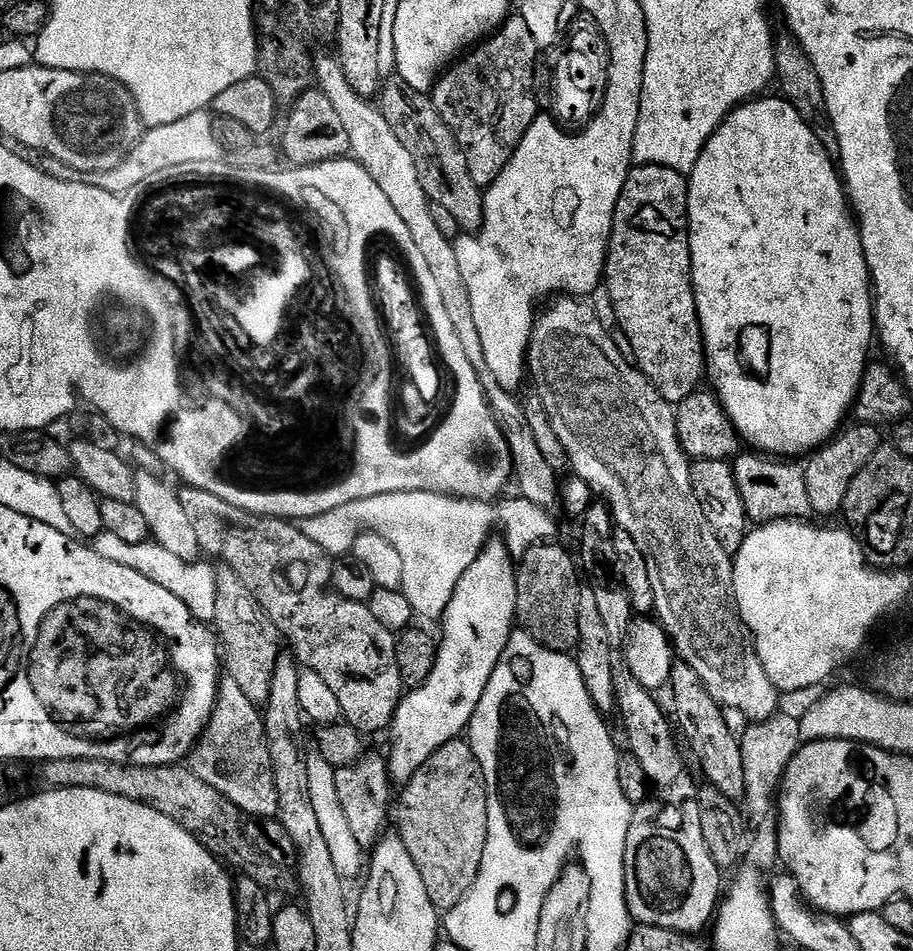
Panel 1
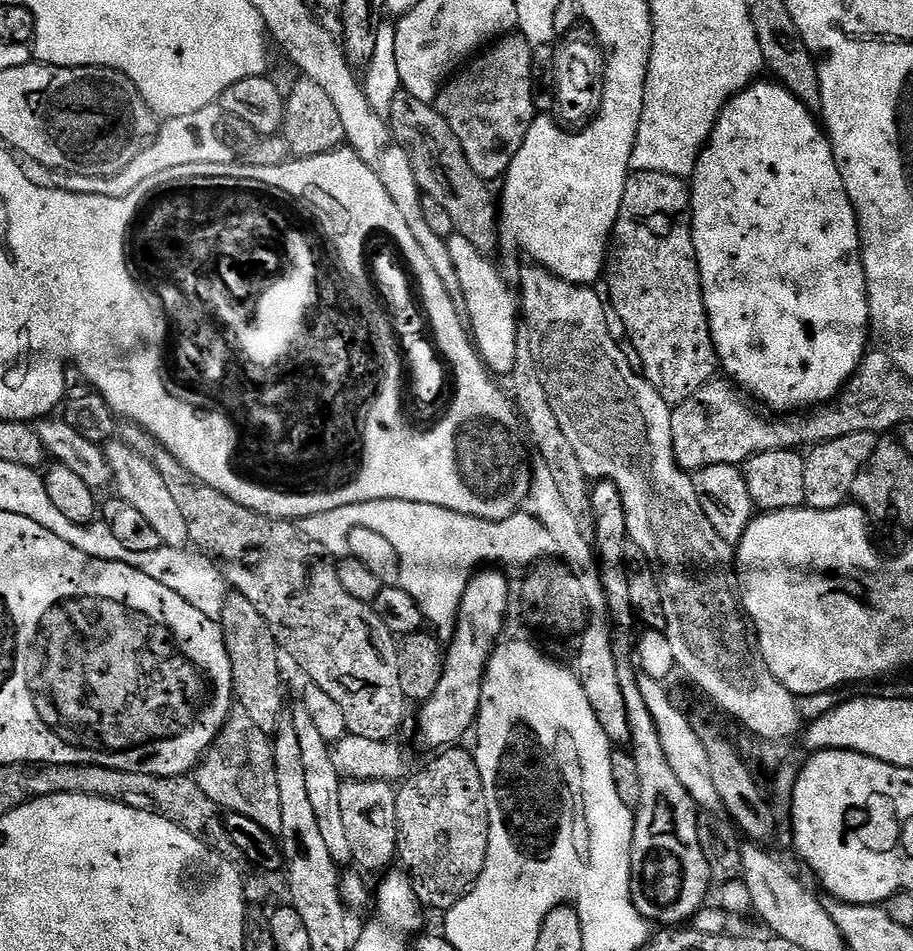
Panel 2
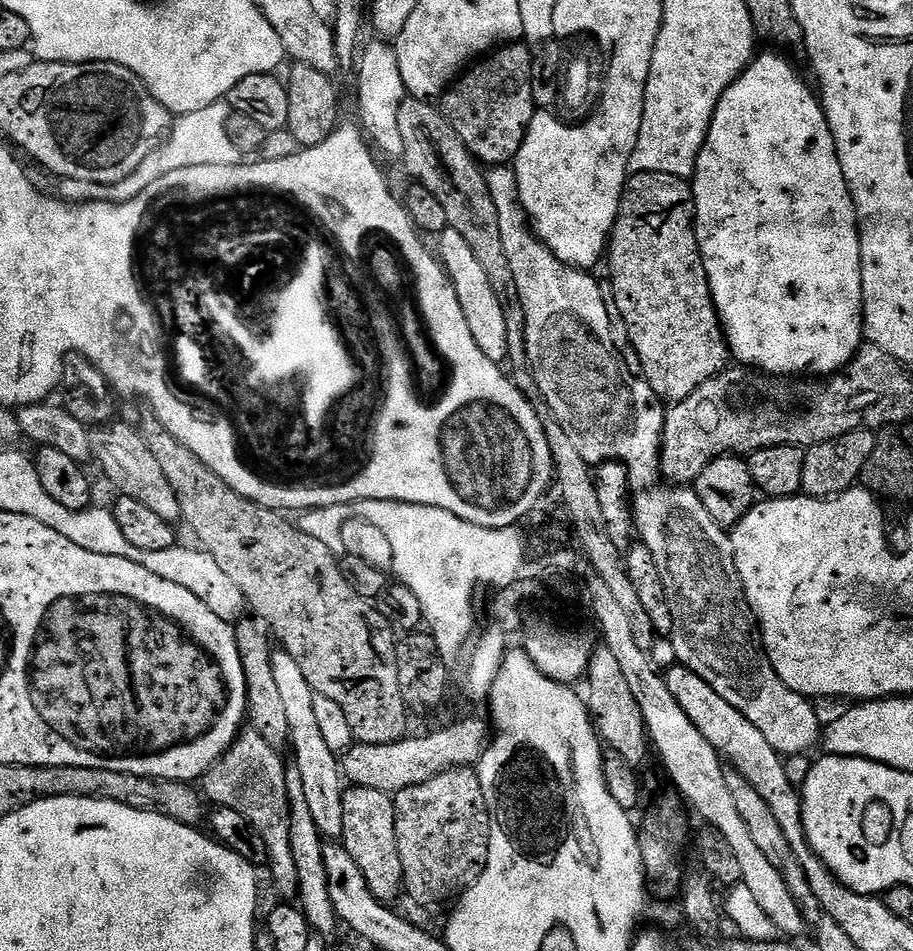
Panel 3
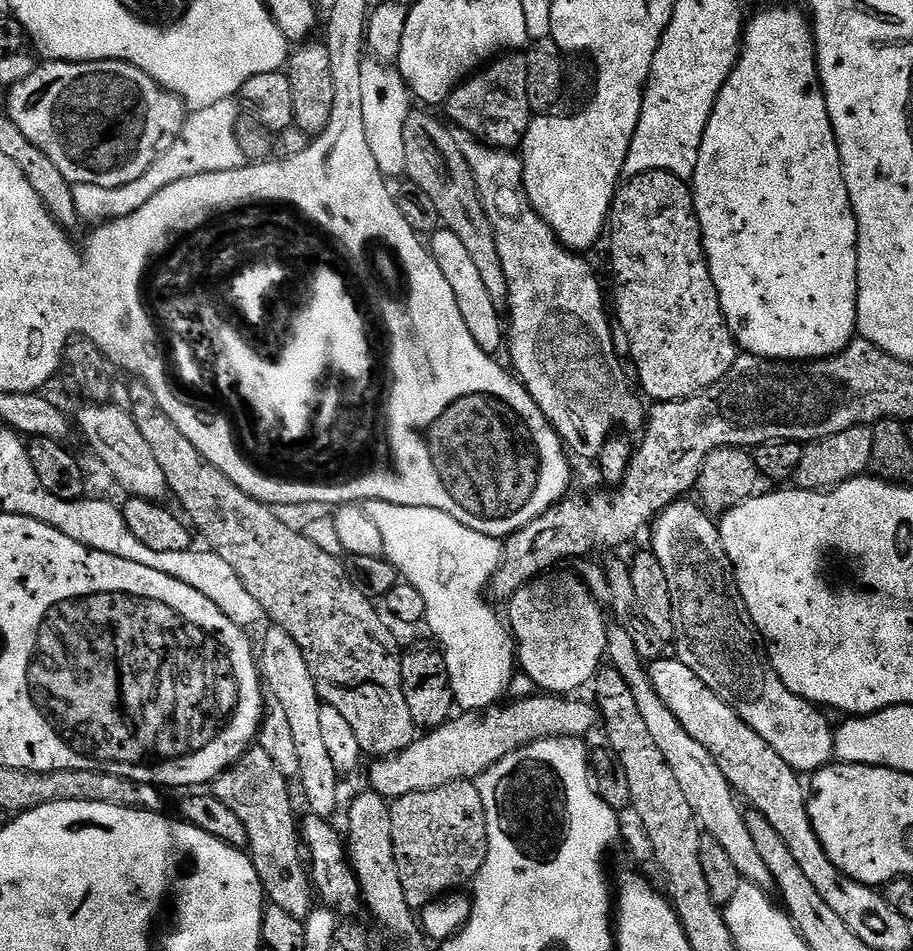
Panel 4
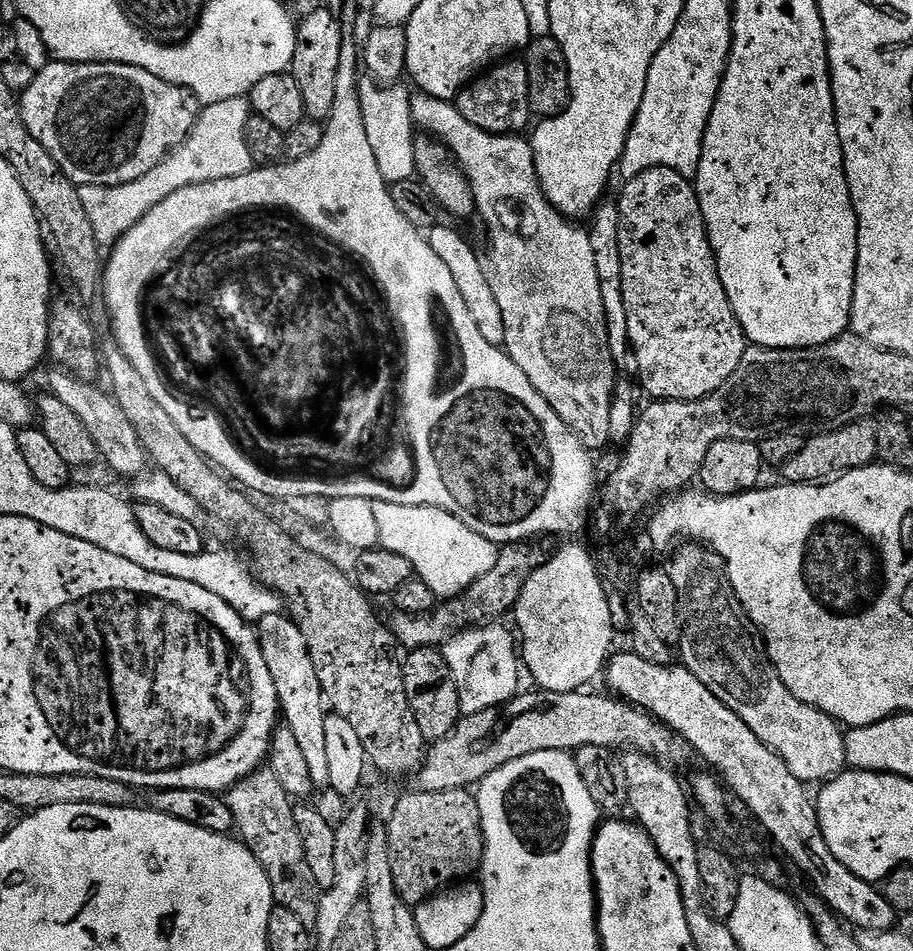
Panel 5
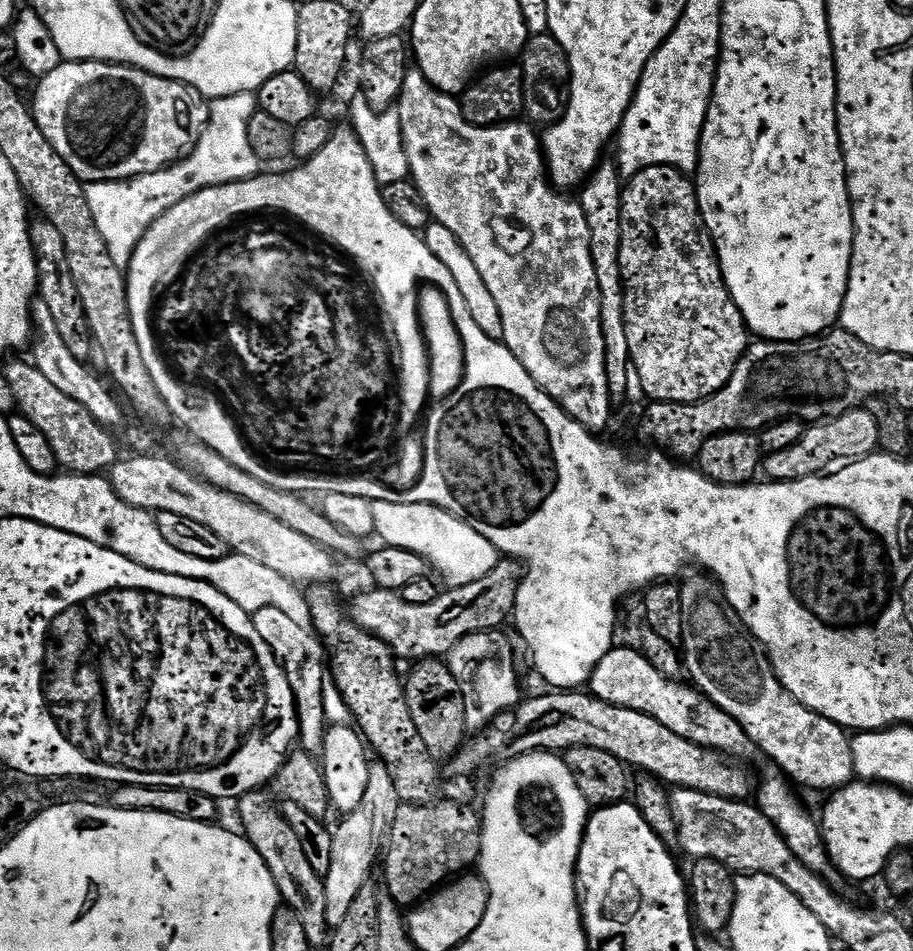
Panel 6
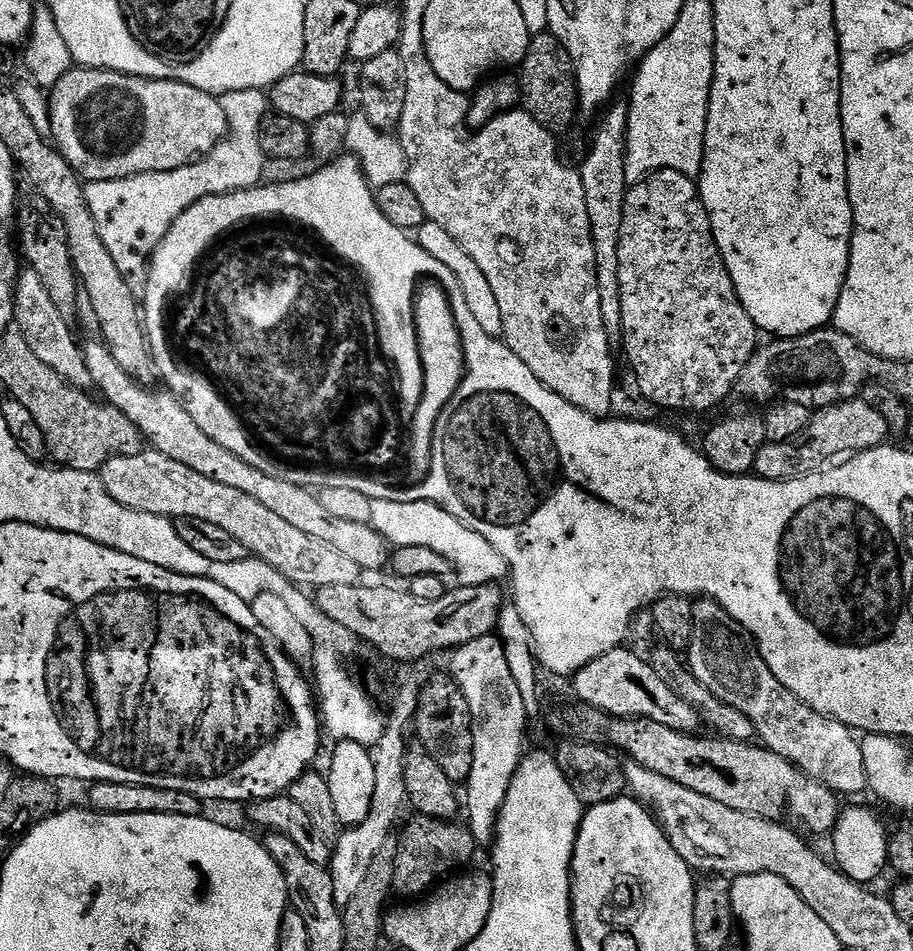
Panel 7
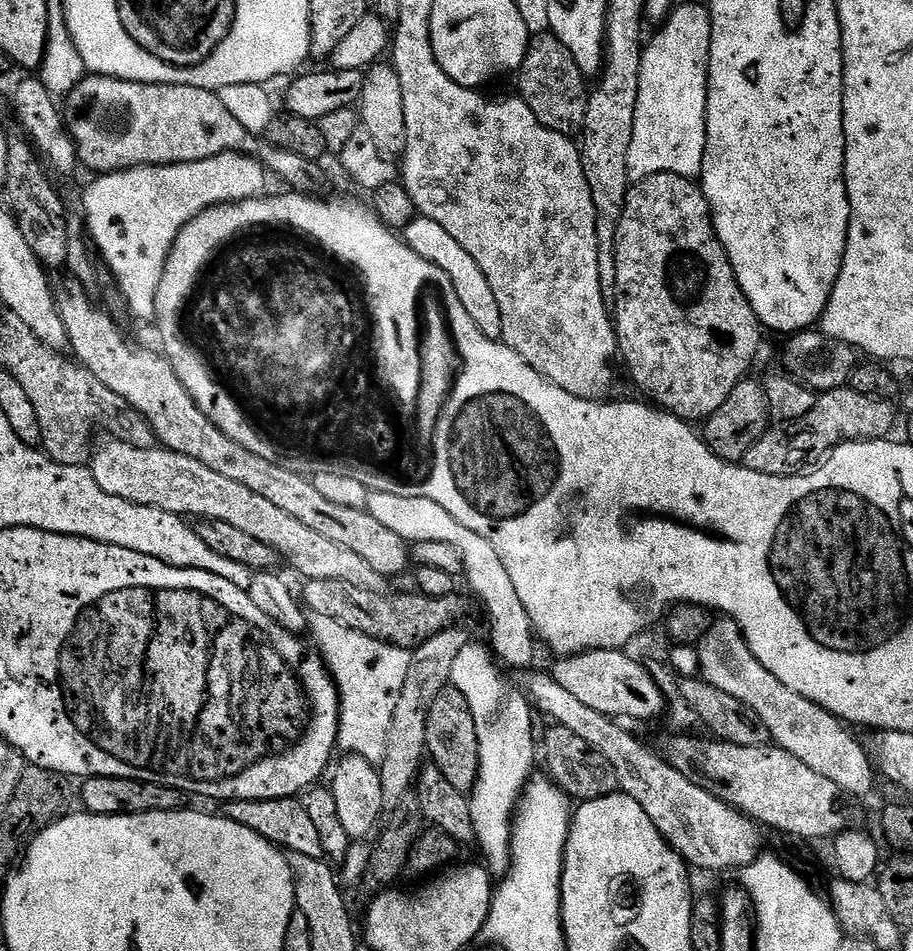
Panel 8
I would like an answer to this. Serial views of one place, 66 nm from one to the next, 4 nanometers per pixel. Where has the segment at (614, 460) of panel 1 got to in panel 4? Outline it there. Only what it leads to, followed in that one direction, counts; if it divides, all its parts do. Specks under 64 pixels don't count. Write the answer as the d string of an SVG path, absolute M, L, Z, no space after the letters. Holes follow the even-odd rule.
M467 134L461 135L458 143L476 179L480 201L494 226L498 258L502 258L502 270L506 270L506 282L510 286L511 307L507 315L512 316L512 325L506 328L506 348L512 351L511 367L565 445L580 456L599 457L619 424L637 430L646 424L645 401L638 395L630 376L628 381L624 373L625 361L614 350L613 321L609 309L608 312L604 309L600 280L595 270L584 261L585 257L565 246L552 227L534 210L524 185L524 162L515 151L490 148ZM688 498L674 501L650 525L650 550L658 562L662 562L673 602L675 659L690 666L690 670L694 670L694 674L698 674L698 678L702 678L702 682L706 682L706 686L710 686L710 690L722 698L722 702L726 702L740 715L746 726L762 734L762 738L766 738L766 742L770 742L778 754L782 754L782 762L801 774L814 774L833 763L836 750L833 725L828 725L824 717L827 715L817 705L794 695L776 673L766 641L758 634L756 623L750 618L750 610L738 590L736 571L726 554L726 546L722 546L717 521L699 503L691 504L690 501Z

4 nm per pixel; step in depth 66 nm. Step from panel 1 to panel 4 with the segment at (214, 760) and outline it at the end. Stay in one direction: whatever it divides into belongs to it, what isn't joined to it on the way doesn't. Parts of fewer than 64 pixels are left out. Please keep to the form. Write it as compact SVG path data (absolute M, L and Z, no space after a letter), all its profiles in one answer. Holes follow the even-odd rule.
M253 746L237 764L229 766L217 780L212 781L210 792L218 798L218 802L230 806L230 810L238 814L242 826L246 826L247 849L250 851L252 864L258 870L258 878L264 887L267 903L282 906L282 910L294 914L294 918L305 921L314 907L314 889L306 856L302 851L302 832L298 827L298 816L296 820L296 812L292 809L292 796L288 793L288 788L290 788L289 780L282 774L282 770L278 770L278 766L274 766L274 761L266 754L266 750Z

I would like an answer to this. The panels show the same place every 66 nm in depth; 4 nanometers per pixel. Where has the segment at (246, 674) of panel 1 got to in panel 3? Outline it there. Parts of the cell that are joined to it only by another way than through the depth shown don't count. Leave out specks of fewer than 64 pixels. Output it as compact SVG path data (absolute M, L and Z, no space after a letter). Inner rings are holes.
M241 619L235 625L238 650L242 654L242 666L248 672L248 715L246 720L251 728L258 730L258 734L262 734L262 738L266 738L266 743L272 749L283 753L290 744L290 718L286 715L286 709L274 678L274 666L272 665L274 640L263 620L248 619Z

